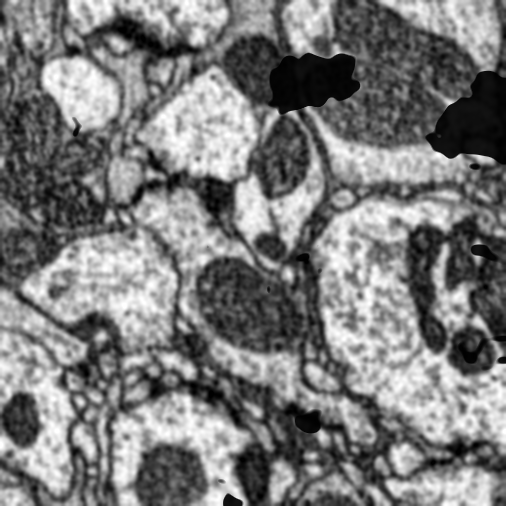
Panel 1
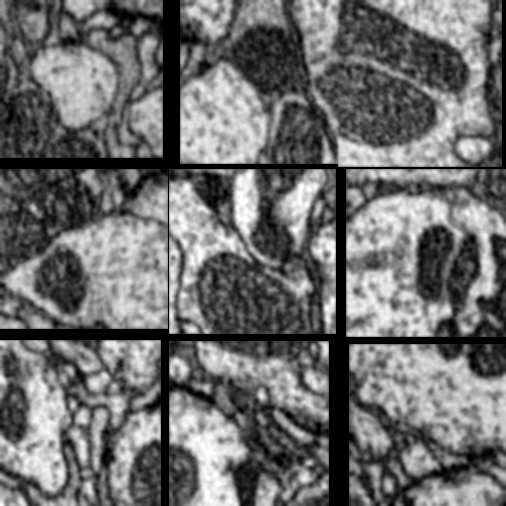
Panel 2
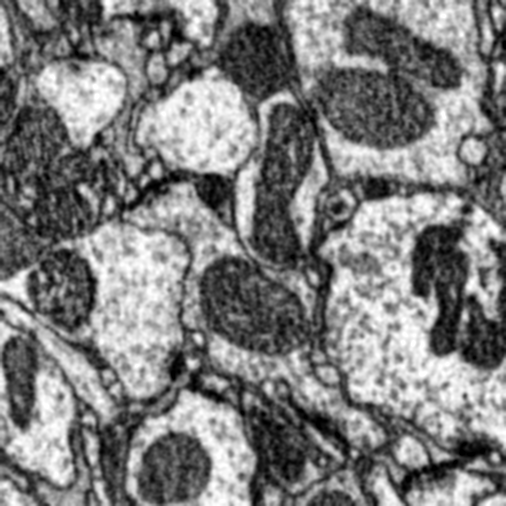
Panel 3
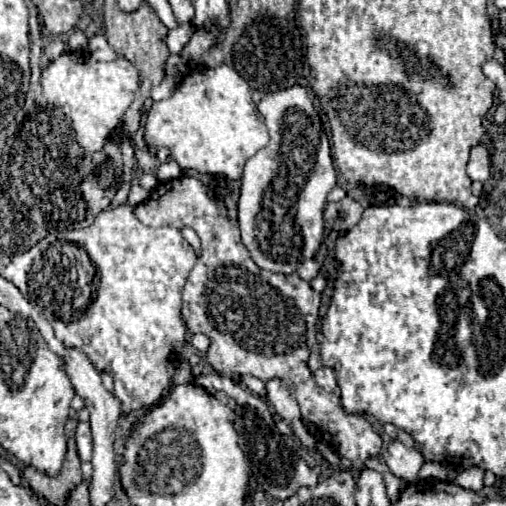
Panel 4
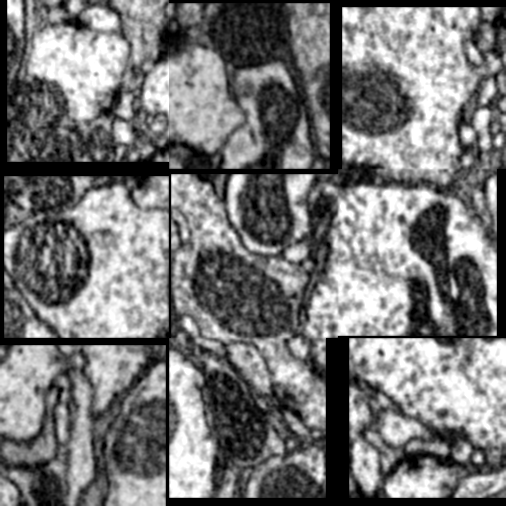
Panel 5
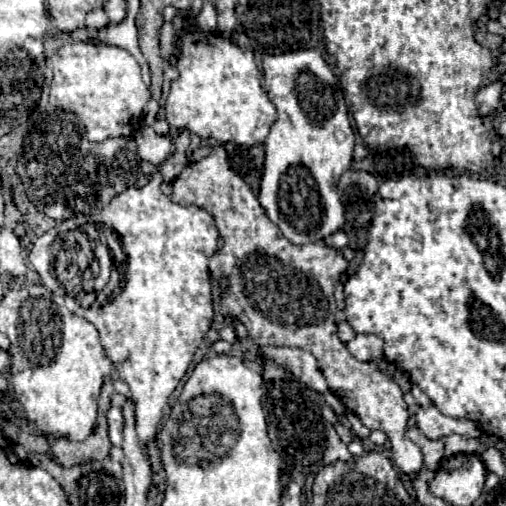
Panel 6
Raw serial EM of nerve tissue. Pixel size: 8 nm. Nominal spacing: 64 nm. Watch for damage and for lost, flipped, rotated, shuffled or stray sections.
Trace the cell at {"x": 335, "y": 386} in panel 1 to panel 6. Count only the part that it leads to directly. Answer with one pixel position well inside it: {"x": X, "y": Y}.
{"x": 364, "y": 348}

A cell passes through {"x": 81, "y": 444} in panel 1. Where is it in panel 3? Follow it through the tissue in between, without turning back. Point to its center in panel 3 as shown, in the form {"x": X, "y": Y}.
{"x": 92, "y": 442}

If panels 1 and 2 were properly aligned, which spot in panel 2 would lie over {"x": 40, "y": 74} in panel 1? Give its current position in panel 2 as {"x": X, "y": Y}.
{"x": 34, "y": 63}

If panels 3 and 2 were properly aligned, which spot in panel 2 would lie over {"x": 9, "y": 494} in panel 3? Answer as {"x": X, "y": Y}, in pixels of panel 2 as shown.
{"x": 1, "y": 496}

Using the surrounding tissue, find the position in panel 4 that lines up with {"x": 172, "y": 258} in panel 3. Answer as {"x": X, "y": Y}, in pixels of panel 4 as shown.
{"x": 174, "y": 256}

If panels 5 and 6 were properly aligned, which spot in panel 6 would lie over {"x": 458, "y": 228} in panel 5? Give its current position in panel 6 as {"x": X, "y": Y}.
{"x": 504, "y": 214}

